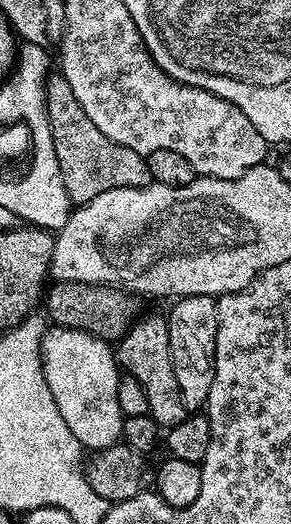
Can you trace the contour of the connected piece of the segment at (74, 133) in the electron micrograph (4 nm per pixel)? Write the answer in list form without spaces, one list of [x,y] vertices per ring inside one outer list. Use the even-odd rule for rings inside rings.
[[[57,72],[50,73],[45,79],[45,111],[51,128],[51,140],[55,144],[55,156],[59,160],[59,172],[63,176],[63,188],[67,188],[70,203],[84,204],[95,200],[95,196],[103,196],[103,192],[111,192],[111,188],[139,188],[150,185],[149,169],[145,163],[146,155],[135,152],[131,148],[123,148],[123,144],[115,144],[95,123],[83,112],[83,104],[75,100],[75,92],[71,92],[71,84]]]

